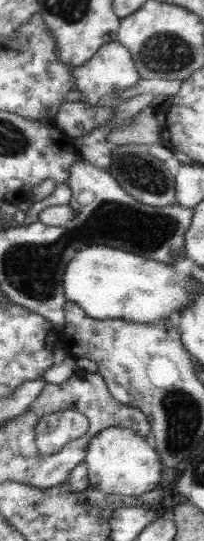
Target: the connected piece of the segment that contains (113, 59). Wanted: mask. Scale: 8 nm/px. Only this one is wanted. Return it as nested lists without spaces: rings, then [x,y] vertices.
[[[116,41],[102,45],[94,53],[94,57],[90,57],[90,61],[86,61],[84,65],[72,67],[72,77],[74,77],[74,91],[82,93],[80,103],[88,103],[96,107],[110,107],[110,105],[120,103],[120,97],[116,97],[116,93],[136,85],[136,81],[140,79],[130,51]]]

